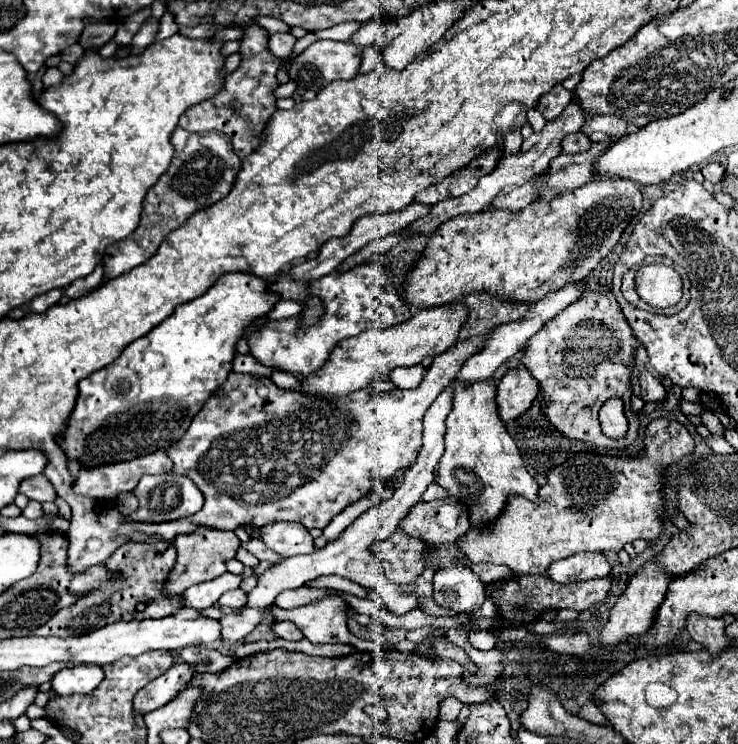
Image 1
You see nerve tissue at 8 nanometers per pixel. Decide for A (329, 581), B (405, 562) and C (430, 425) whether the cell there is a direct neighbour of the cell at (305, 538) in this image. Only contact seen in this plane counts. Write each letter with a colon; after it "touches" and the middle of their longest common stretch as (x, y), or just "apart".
A: apart
B: apart
C: touches (299, 554)

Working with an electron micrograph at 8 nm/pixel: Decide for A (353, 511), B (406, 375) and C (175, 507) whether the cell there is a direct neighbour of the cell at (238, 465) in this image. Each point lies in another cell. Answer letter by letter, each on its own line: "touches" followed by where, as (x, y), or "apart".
A: touches (350, 504)
B: touches (413, 387)
C: touches (184, 516)

